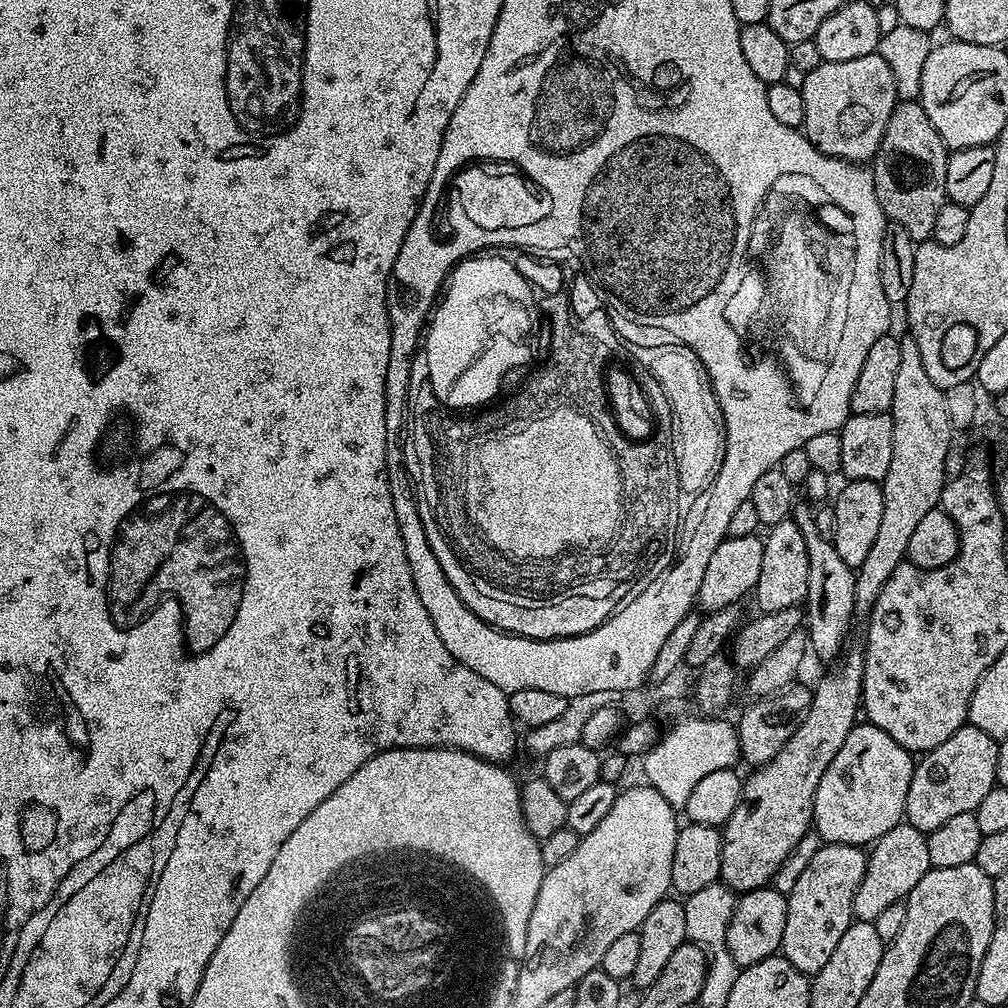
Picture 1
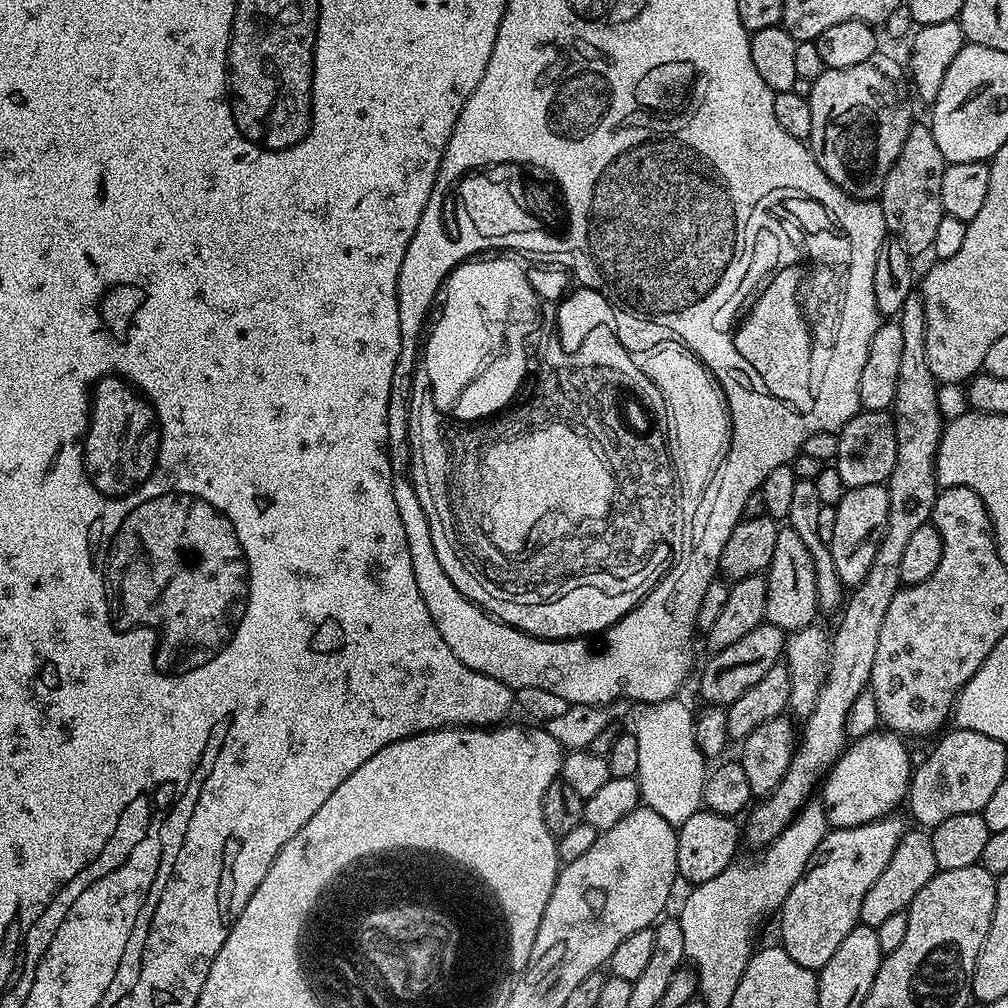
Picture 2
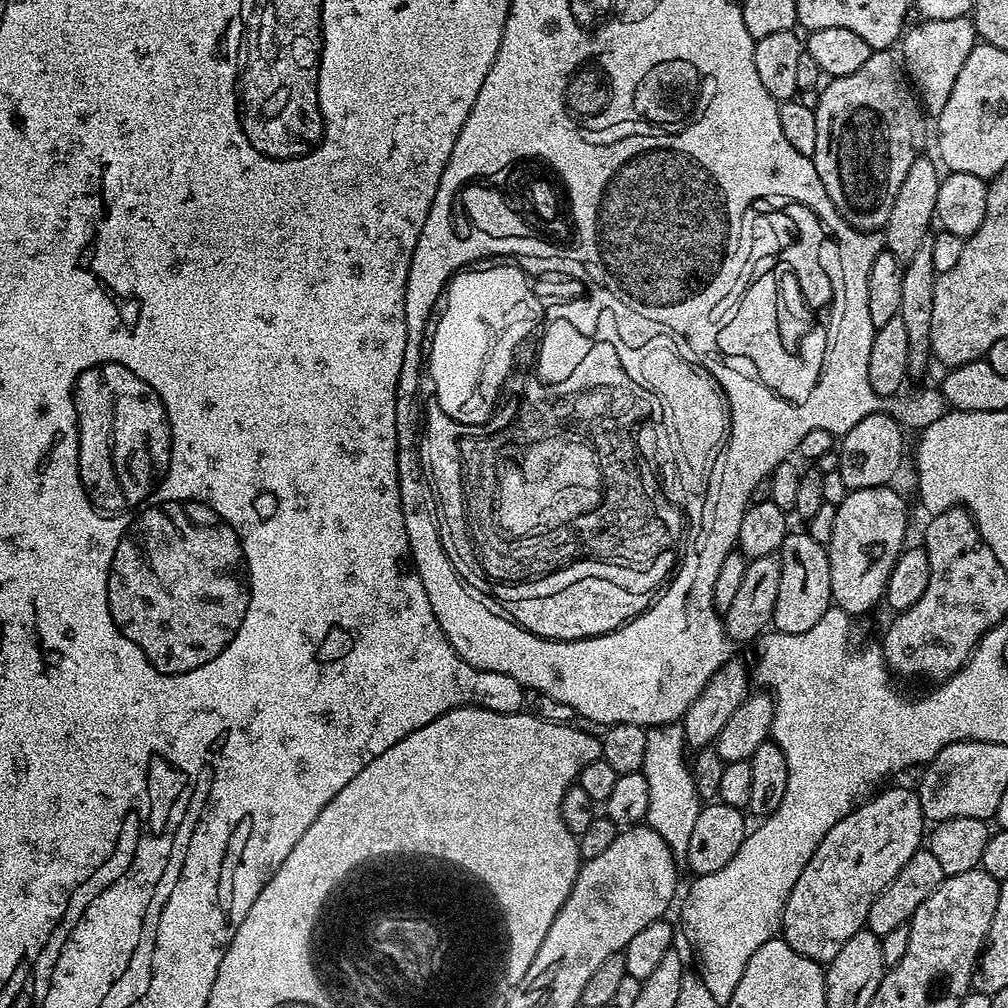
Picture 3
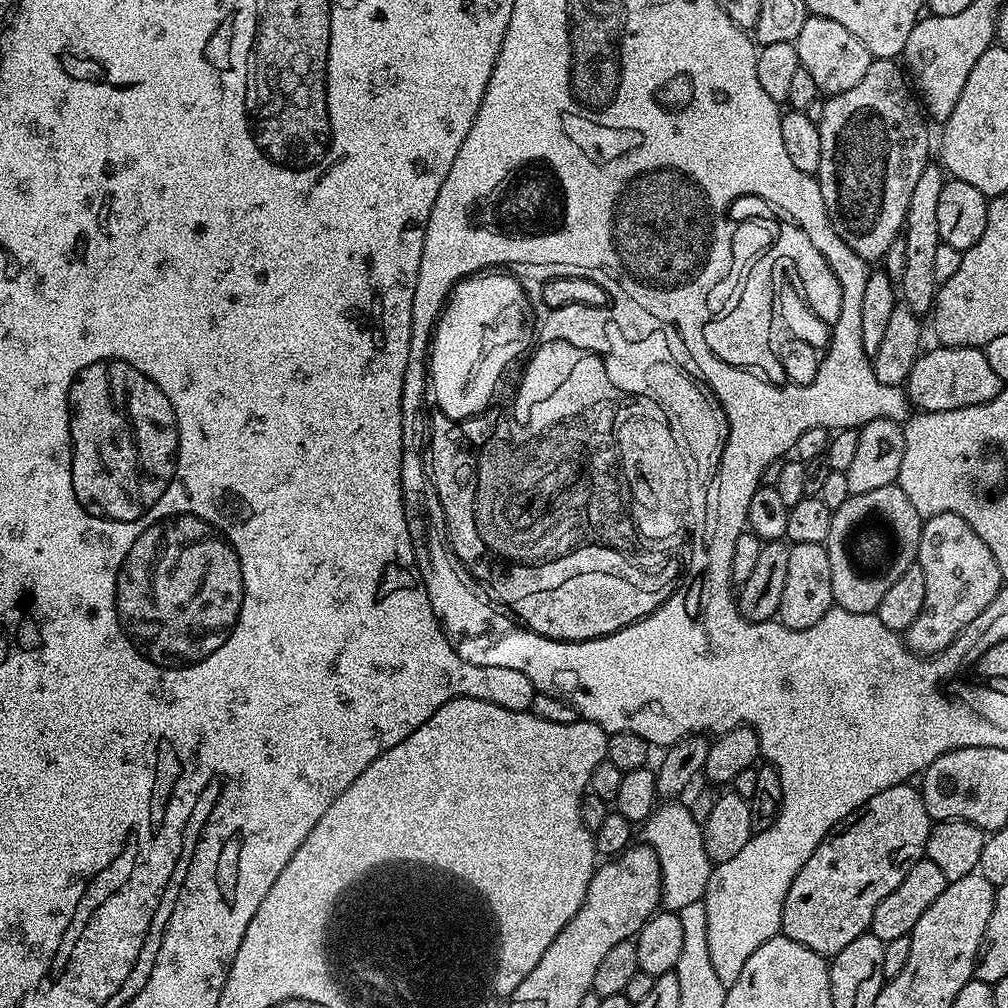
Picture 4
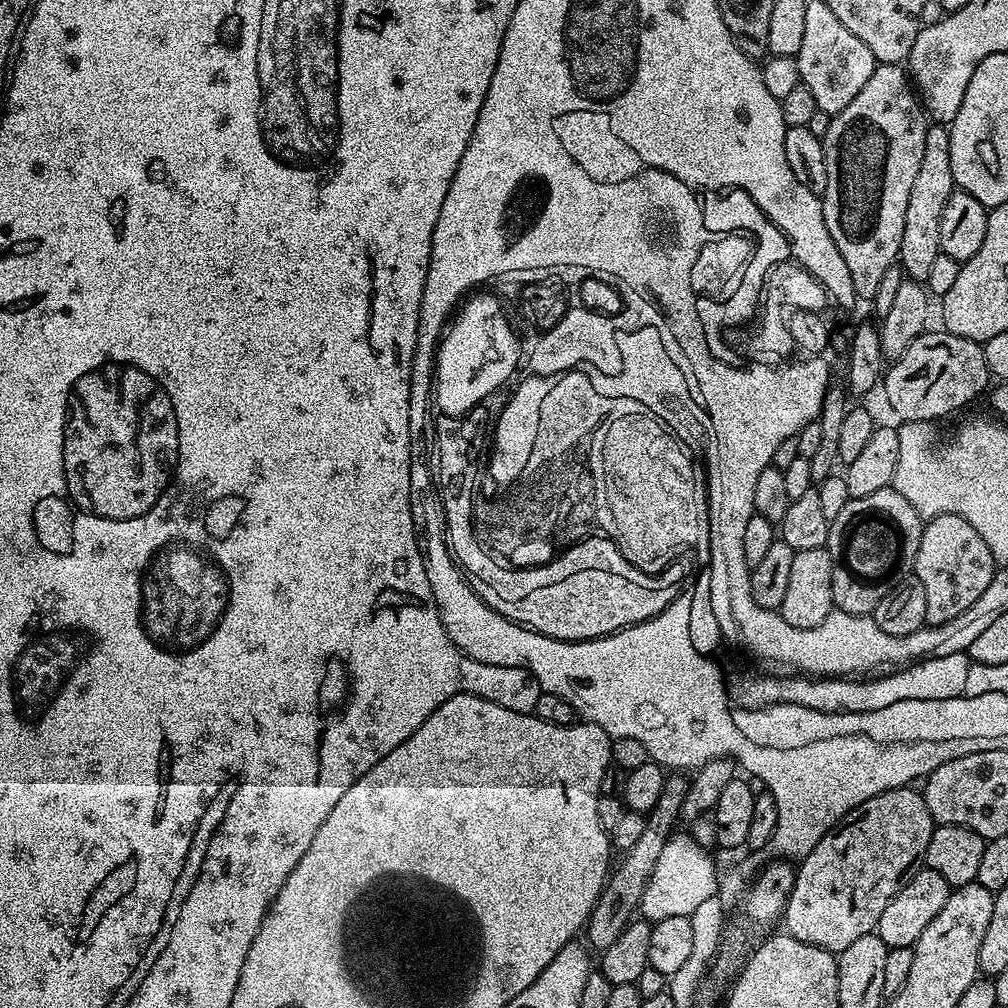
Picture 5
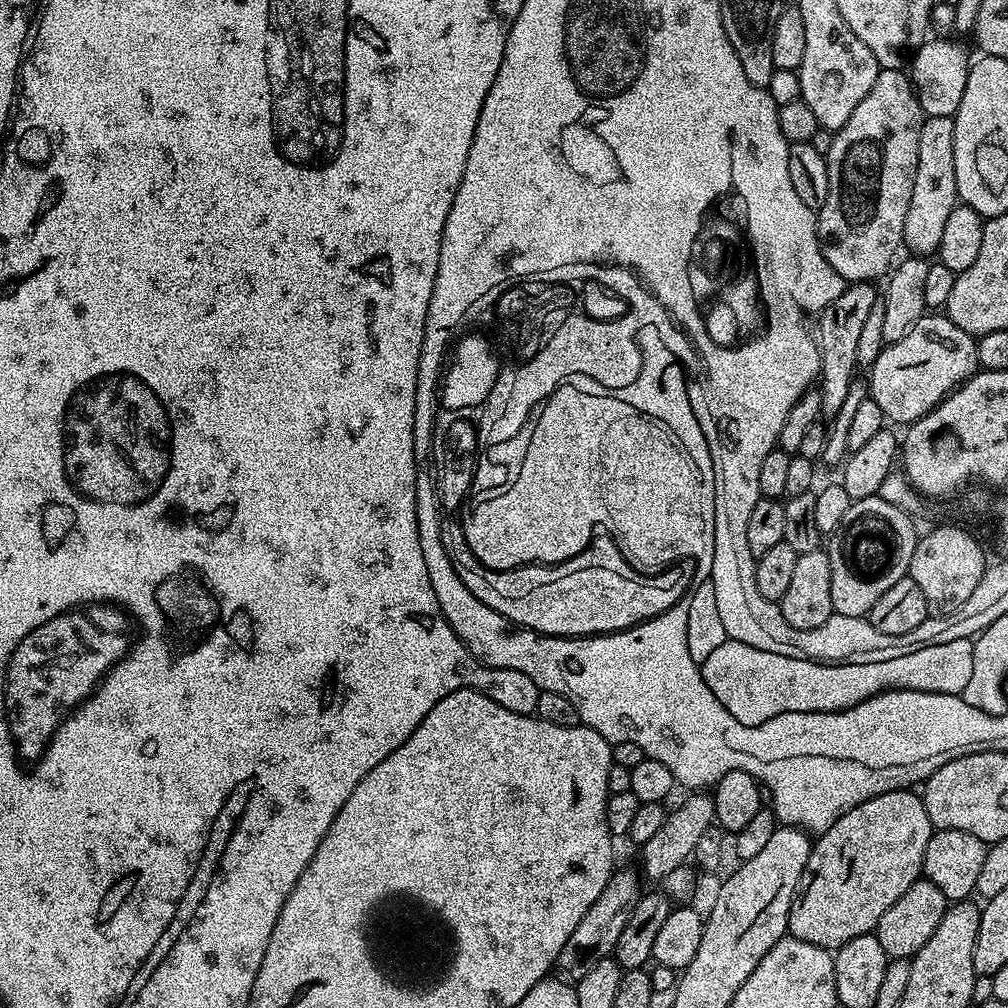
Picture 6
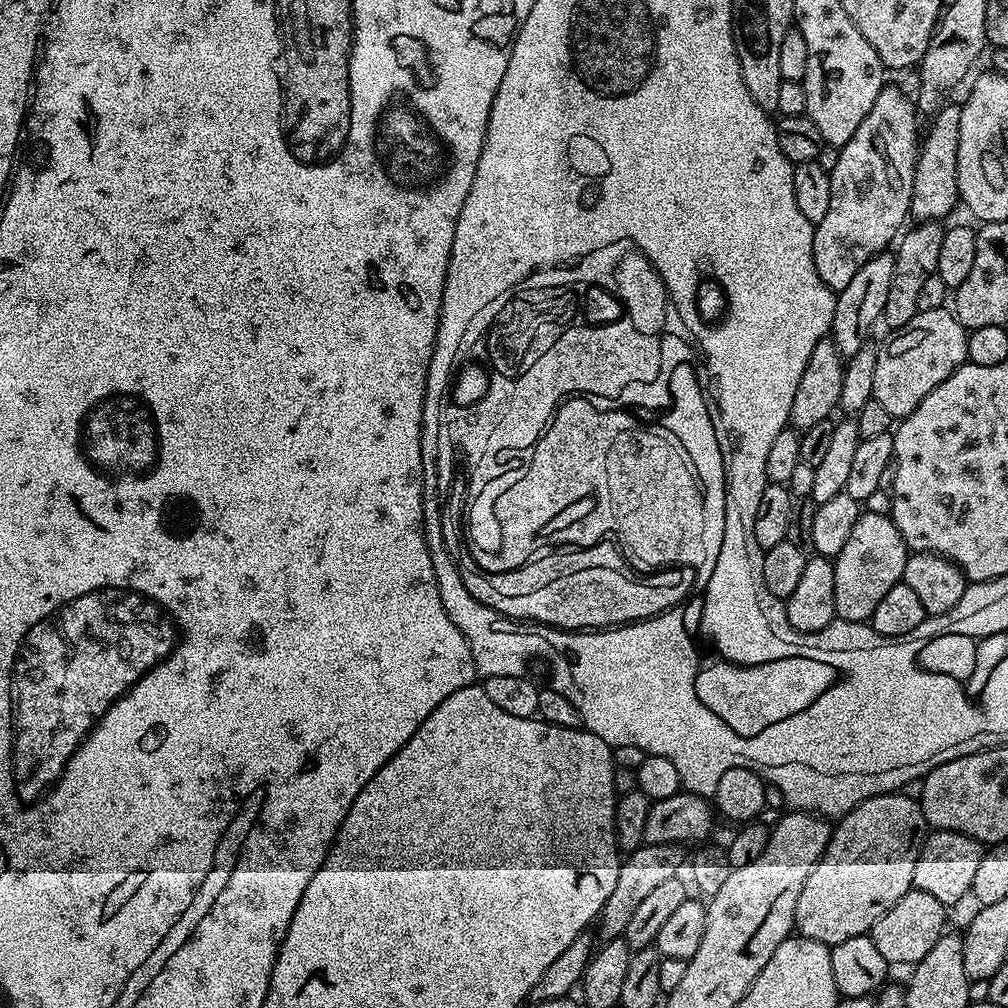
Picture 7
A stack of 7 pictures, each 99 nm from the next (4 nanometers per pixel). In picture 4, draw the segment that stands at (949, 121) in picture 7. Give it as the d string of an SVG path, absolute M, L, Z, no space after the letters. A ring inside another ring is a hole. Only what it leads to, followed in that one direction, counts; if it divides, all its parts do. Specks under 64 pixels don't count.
M939 163L927 164L922 170L922 178L918 178L914 186L914 194L910 194L910 206L904 219L902 243L906 254L906 274L898 282L898 292L903 303L921 318L927 317L927 312L929 315L936 303L938 285L934 278L934 258L940 245L938 202L942 198L945 179L945 169Z

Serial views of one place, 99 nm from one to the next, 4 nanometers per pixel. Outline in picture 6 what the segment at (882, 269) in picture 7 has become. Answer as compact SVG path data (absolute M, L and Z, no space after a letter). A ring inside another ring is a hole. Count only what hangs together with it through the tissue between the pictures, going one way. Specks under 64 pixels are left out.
M872 282L849 283L844 292L838 294L838 298L834 298L834 302L830 302L824 307L823 312L819 313L820 374L818 377L818 391L822 398L822 413L825 417L834 417L838 414L838 410L842 410L842 402L846 402L846 394L850 394L850 386L853 380L857 379L858 337L862 335L862 325L866 322L866 318L870 318L870 310L874 307L876 299L878 299L878 288L876 287L877 285Z

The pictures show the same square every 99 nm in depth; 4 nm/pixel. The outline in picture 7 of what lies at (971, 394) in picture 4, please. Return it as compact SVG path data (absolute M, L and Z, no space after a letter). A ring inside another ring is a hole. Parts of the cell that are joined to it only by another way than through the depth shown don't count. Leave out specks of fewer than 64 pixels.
M947 307L938 310L926 310L917 312L914 319L904 328L893 331L892 337L878 348L878 362L874 366L874 390L872 391L873 400L882 403L887 413L893 418L903 418L916 409L918 402L934 390L950 374L954 374L964 365L968 359L966 354L966 342L968 341L968 332L963 324L956 319L955 315Z

